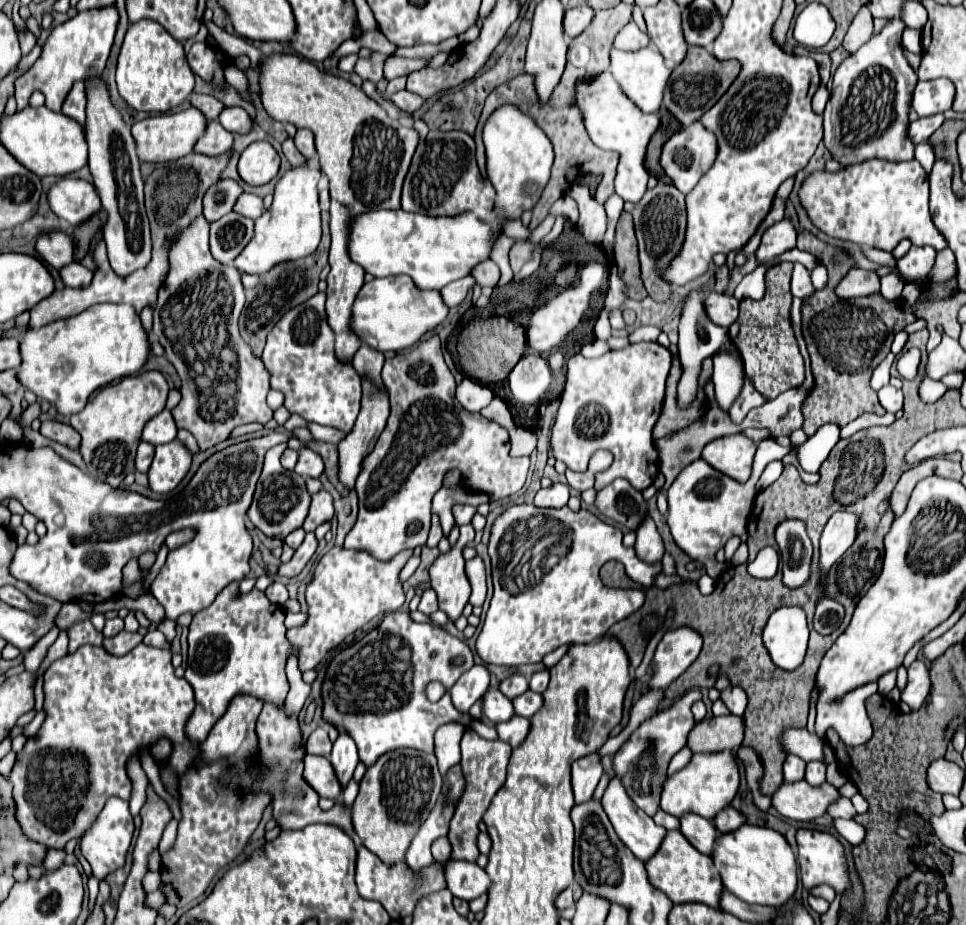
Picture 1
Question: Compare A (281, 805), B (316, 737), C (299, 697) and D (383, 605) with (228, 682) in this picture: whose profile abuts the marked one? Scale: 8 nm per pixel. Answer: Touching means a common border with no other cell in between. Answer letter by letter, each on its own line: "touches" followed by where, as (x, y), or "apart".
A: touches (274, 703)
B: apart
C: touches (286, 675)
D: touches (292, 643)

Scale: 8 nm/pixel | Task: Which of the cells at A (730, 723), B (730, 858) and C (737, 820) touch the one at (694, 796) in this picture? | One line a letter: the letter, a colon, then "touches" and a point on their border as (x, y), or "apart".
A: touches (715, 751)
B: apart
C: touches (721, 810)

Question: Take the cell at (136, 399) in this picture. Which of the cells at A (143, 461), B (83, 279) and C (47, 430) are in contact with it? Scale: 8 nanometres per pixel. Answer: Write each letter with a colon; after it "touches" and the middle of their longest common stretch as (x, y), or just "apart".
A: touches (135, 456)
B: apart
C: touches (78, 434)

